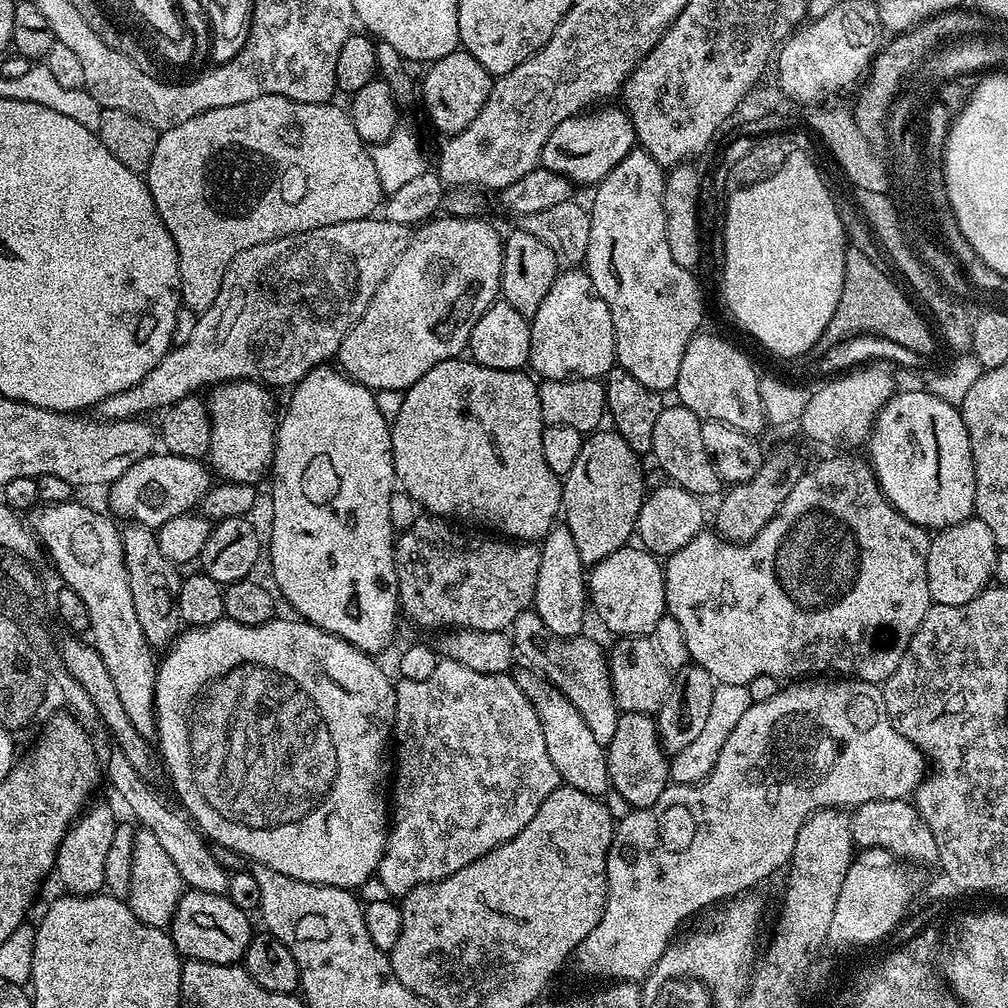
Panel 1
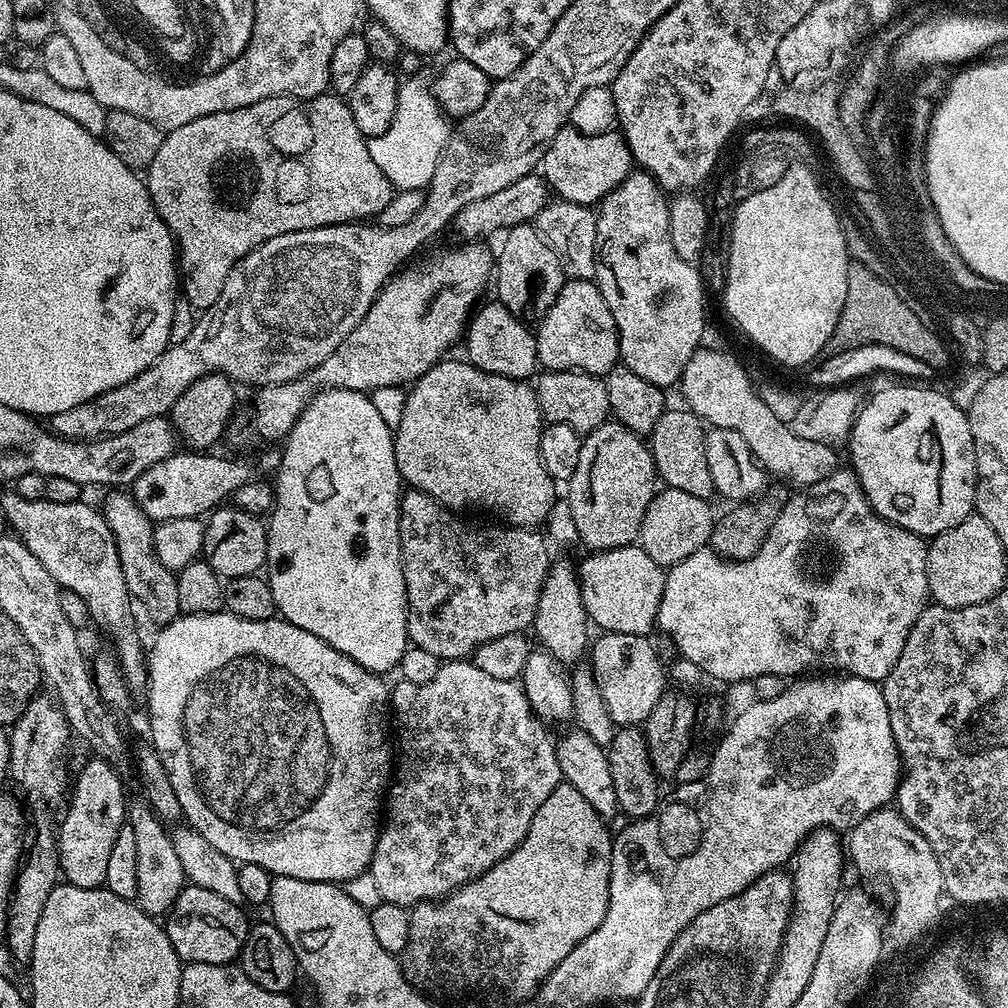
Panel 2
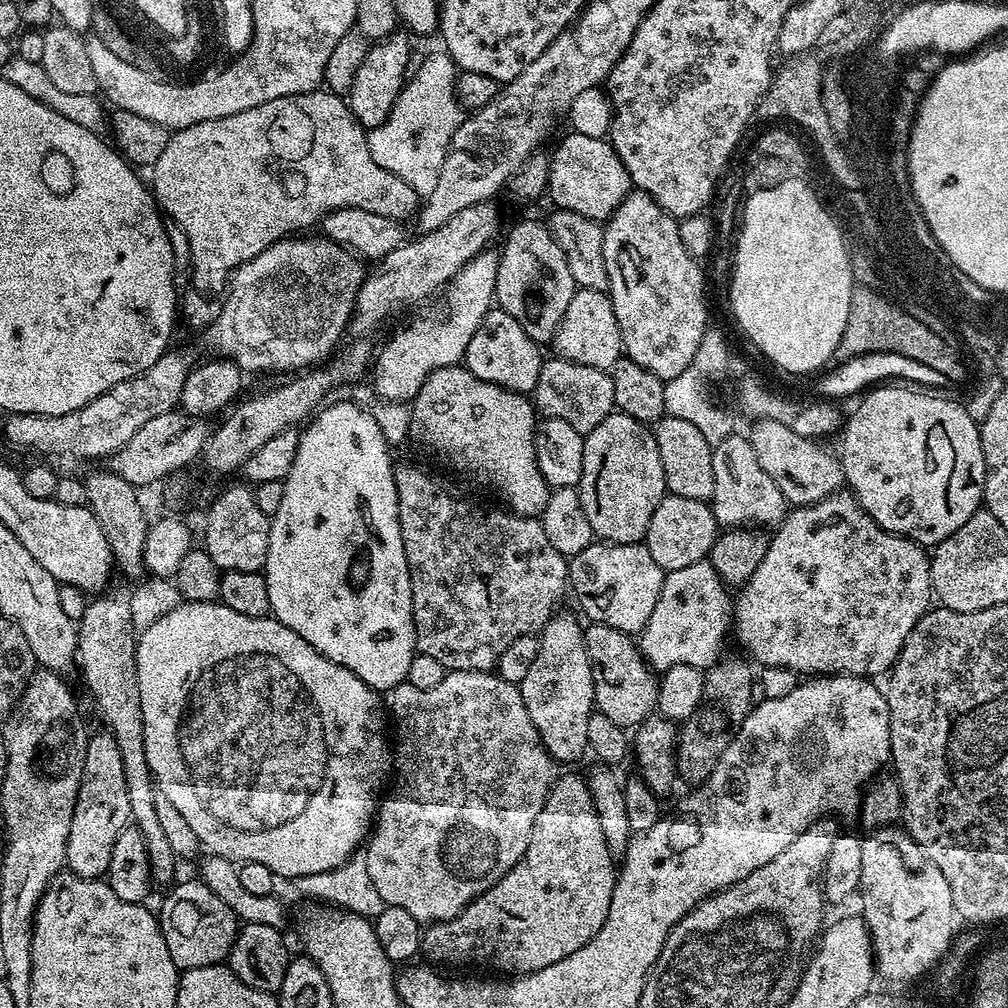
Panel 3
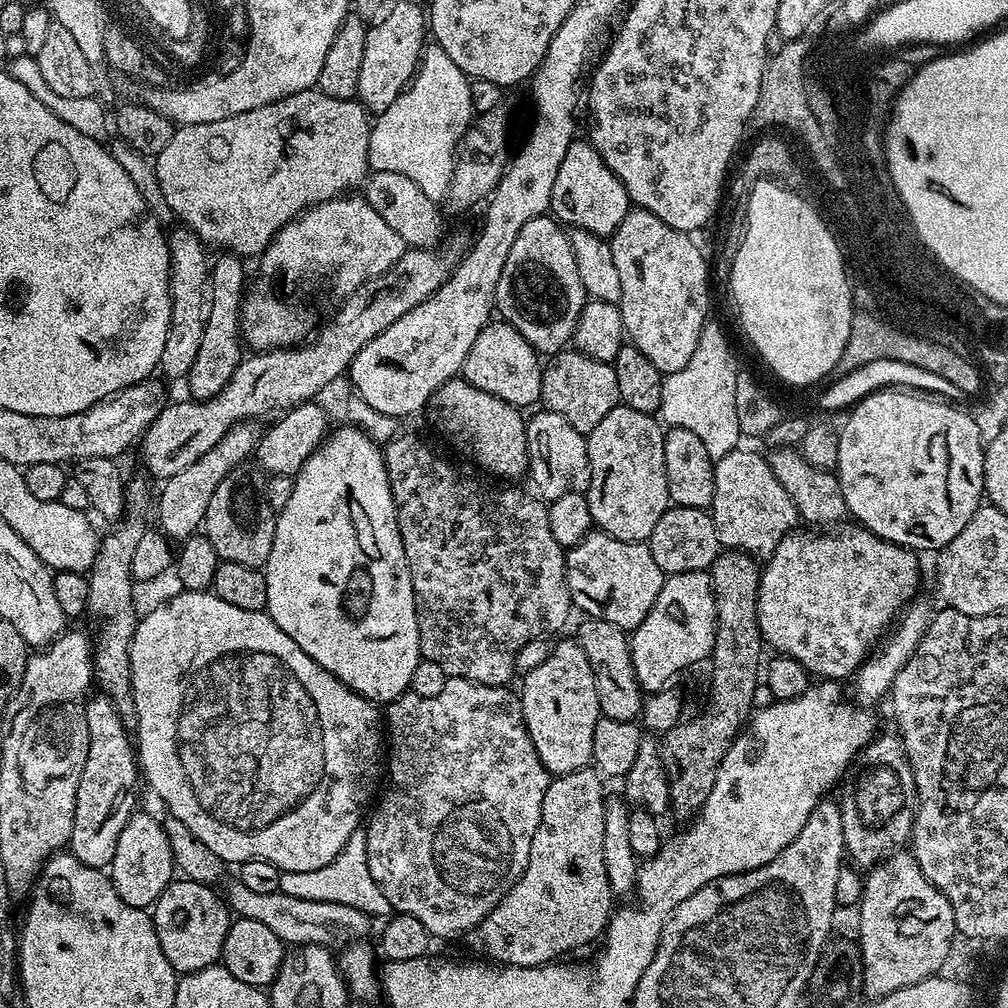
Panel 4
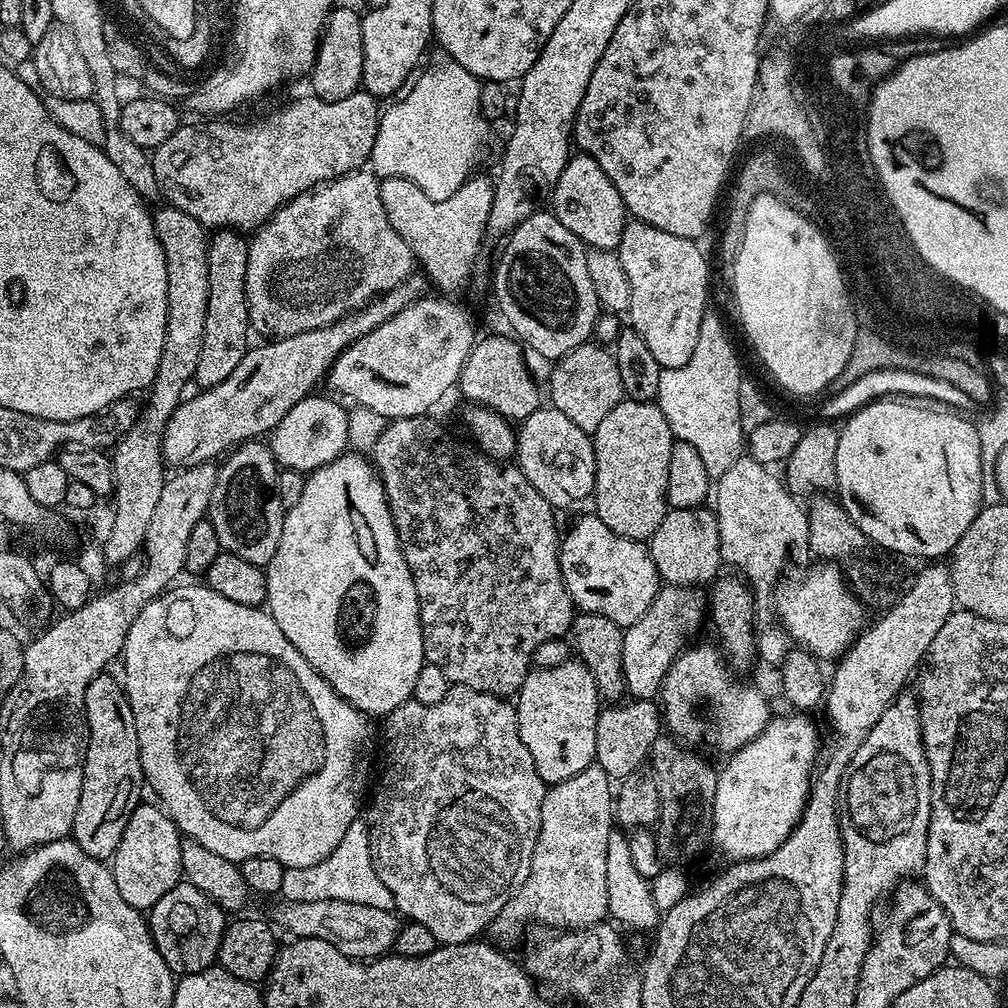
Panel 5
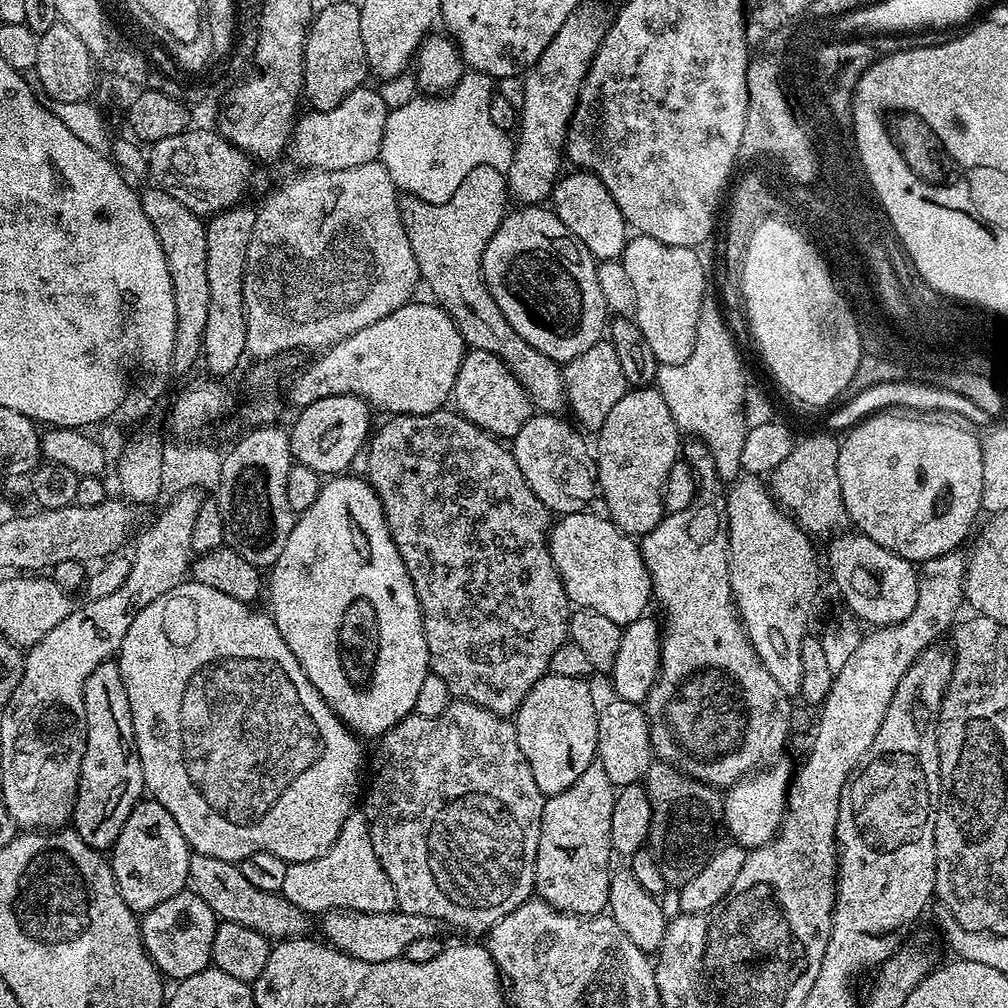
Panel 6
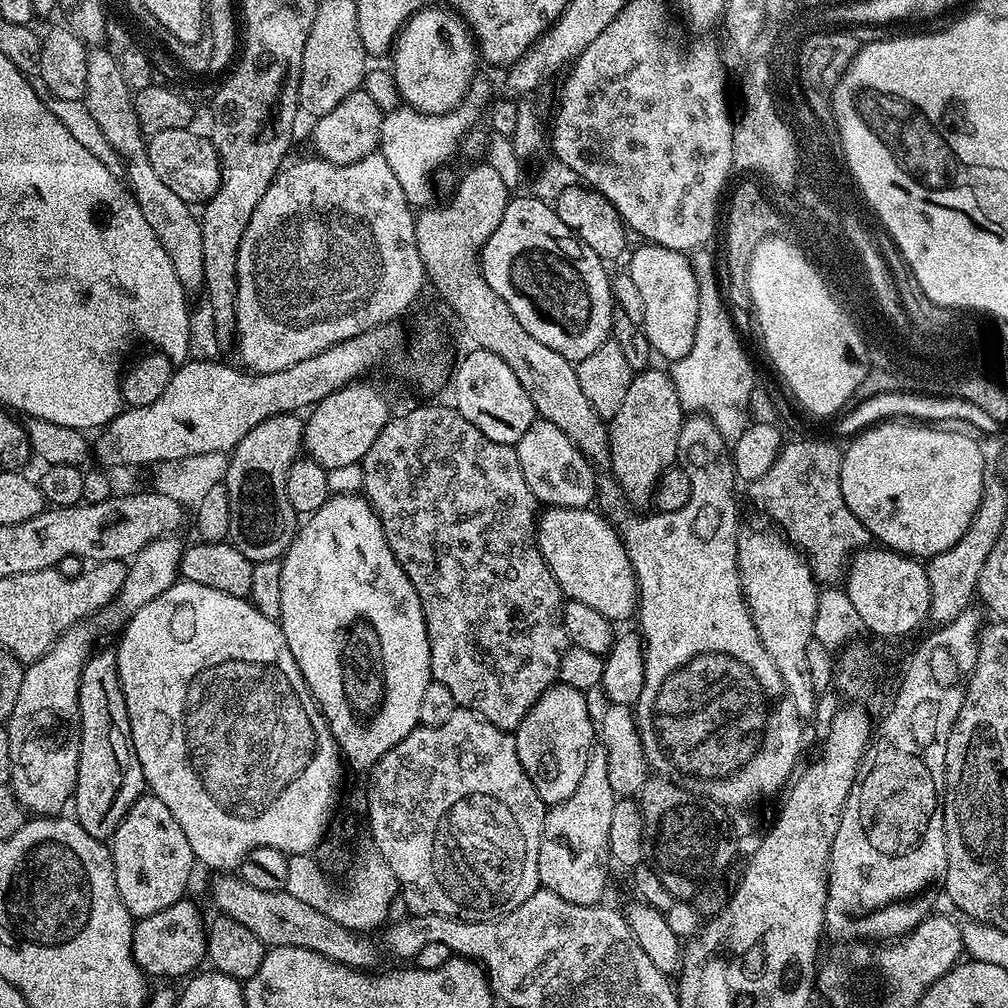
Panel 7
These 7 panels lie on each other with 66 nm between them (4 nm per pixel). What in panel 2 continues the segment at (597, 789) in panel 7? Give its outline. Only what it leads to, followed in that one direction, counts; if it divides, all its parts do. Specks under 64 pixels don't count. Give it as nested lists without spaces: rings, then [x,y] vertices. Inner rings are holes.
[[[561,782],[550,794],[550,798],[546,798],[546,802],[538,806],[538,814],[534,814],[534,822],[524,841],[509,856],[502,858],[502,862],[498,862],[469,884],[463,884],[452,895],[442,900],[429,900],[417,904],[409,911],[410,942],[406,942],[406,950],[402,954],[402,967],[411,984],[425,993],[433,992],[433,994],[428,993],[433,997],[445,996],[448,1000],[524,1000],[527,996],[535,997],[544,979],[554,970],[554,966],[558,966],[558,962],[562,962],[562,958],[566,958],[566,954],[570,954],[570,950],[574,950],[574,946],[578,946],[582,938],[590,938],[590,934],[594,934],[594,930],[602,926],[602,918],[606,918],[606,910],[610,902],[613,833],[608,832],[604,824],[607,824],[605,817],[598,815],[594,806],[590,806],[590,802],[586,802],[586,798],[582,798],[582,794],[574,790],[574,786]]]

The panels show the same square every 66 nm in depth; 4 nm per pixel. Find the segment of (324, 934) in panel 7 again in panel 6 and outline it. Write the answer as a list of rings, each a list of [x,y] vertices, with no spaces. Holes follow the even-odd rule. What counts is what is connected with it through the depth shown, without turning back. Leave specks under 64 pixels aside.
[[[192,852],[187,887],[198,894],[198,898],[202,898],[202,902],[206,902],[206,906],[210,906],[220,920],[238,922],[238,926],[250,926],[250,930],[258,930],[258,934],[267,936],[269,941],[295,940],[309,935],[309,913],[288,902],[279,892],[258,890],[258,886],[253,886],[233,861]]]

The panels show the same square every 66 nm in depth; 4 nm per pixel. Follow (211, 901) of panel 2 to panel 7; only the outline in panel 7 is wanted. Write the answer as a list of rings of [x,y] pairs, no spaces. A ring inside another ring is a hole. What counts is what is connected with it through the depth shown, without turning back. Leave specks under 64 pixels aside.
[[[185,898],[174,902],[174,906],[166,906],[166,910],[158,910],[158,914],[141,916],[133,923],[132,957],[145,976],[188,978],[205,963],[208,954],[206,920],[200,917],[199,910],[190,900]]]

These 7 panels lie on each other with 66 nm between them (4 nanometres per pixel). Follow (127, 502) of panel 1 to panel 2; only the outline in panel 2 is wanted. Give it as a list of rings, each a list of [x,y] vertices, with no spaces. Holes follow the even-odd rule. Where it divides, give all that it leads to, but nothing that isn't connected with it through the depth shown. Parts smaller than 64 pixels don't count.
[[[200,450],[177,451],[142,473],[130,485],[130,494],[154,522],[191,516],[200,518],[221,507],[234,495],[238,486],[246,486],[246,482],[257,479],[264,473],[260,472],[259,466],[252,460],[228,461],[212,455],[216,454],[205,454]]]

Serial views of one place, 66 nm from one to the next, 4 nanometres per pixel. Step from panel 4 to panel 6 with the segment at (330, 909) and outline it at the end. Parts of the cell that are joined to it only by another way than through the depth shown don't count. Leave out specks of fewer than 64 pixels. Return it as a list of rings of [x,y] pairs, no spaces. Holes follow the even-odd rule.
[[[334,909],[323,913],[318,921],[321,932],[319,935],[327,943],[339,952],[349,952],[354,958],[362,958],[362,962],[390,962],[401,959],[410,942],[437,935],[438,932],[437,921],[422,914],[406,914],[399,910],[388,913],[360,913]]]

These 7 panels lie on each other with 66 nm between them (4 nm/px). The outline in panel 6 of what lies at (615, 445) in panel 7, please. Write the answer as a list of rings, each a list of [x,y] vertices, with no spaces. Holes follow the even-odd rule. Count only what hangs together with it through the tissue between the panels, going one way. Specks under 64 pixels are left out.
[[[656,386],[632,388],[610,410],[606,422],[598,430],[600,436],[594,440],[596,458],[596,478],[598,492],[604,496],[606,515],[613,524],[633,538],[643,538],[658,522],[664,519],[664,483],[670,474],[670,466],[674,466],[682,456],[682,433],[666,406],[666,401]]]

